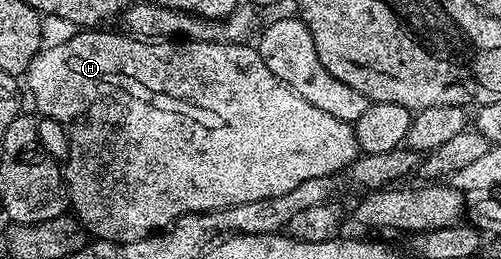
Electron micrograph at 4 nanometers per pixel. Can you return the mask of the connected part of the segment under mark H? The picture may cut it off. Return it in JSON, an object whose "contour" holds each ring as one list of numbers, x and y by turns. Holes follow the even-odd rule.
{"contour":[[80,30,77,31,77,36,72,36,69,40,62,41,61,44,50,45,51,43,49,43,47,46,41,47,40,53,32,59,26,73,28,88,32,91,32,100,36,103,37,110,42,115,57,120,64,127,65,134,69,136,68,165,65,163,62,168,66,195,71,211,76,219,83,224,84,231,88,233,89,237,97,240,109,240,112,243,138,242,139,239,146,239,147,236,167,229,186,214,214,212,217,208,242,206,242,202,258,202,262,198,278,198,278,194,287,194,290,190,294,190,294,186,299,186,301,182,306,182,310,178,336,176,340,174,343,168,345,171,358,155,355,127,342,122,338,118,333,118,330,114,322,114,322,110,318,110,318,106,310,106,310,102,306,102,306,98,302,98,302,94,294,94,294,90,290,90,290,86,286,86,286,82,274,78,274,74,270,74,270,66,266,66,266,62,262,62,259,47,252,45,251,48,251,43,218,44,216,42,202,42,201,40,149,42,138,40,135,36,121,34,119,31,117,31,118,33,104,31,108,30],[134,78,144,80,144,84,148,84,148,86,150,86,150,82,154,82,154,86,158,90,164,90,164,92,186,92,188,100,200,102,206,108,210,108,212,112,218,112,220,116,218,116,216,122,224,124,220,134,214,134,214,138,208,140,208,142,188,146,188,148,186,148,186,144,184,144,184,148,178,144,176,150,168,142,152,140,152,138,146,138,142,134,138,136,138,132,134,136,134,128,138,130,138,126,134,122,120,122,120,108,122,108,120,98,126,96,126,80,128,80,128,96,132,100,144,104,144,86,140,86]]}

